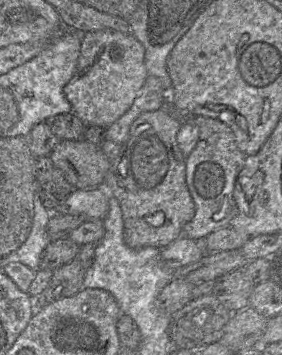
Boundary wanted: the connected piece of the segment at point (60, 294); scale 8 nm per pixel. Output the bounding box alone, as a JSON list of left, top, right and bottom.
[43,258,85,303]

